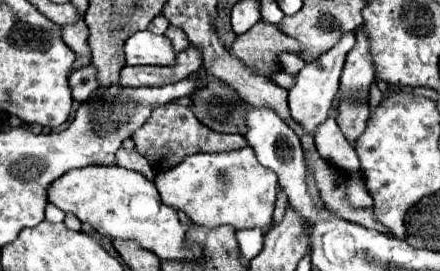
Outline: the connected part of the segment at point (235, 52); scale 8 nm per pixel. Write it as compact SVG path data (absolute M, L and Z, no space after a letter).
M259 21L247 33L239 35L227 51L247 67L259 71L283 71L279 53L301 53L303 47L283 35L279 25Z

